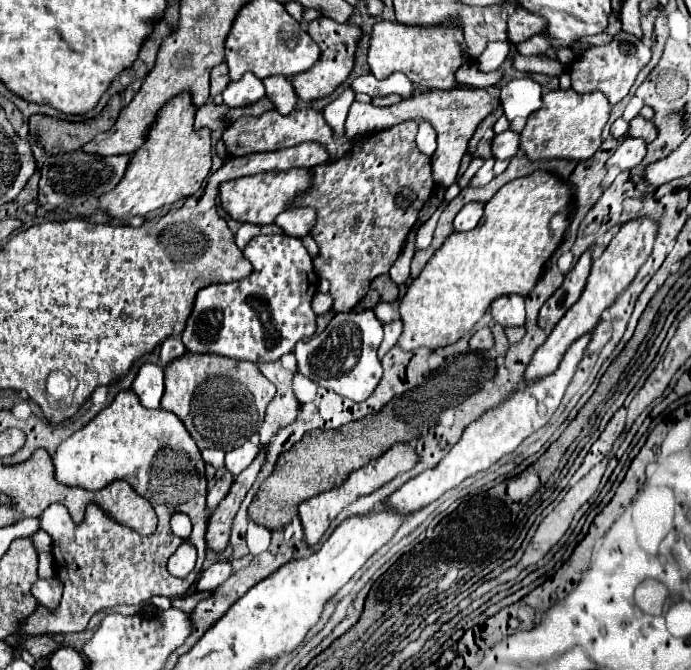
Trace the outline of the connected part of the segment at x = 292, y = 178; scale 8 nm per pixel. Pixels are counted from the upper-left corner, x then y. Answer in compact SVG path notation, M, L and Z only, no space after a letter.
M310 170L260 172L260 174L222 182L220 184L222 208L238 222L272 224L274 218L286 210L286 202L290 202L290 198L294 198L294 194L302 194L302 190L306 190L306 178L310 178Z

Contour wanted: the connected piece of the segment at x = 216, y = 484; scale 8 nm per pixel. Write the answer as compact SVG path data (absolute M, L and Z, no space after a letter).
M226 470L226 474L222 476L222 480L214 480L214 482L208 484L208 496L206 496L208 510L214 510L222 502L222 498L228 494L228 488L230 488L232 480L234 480L234 476Z

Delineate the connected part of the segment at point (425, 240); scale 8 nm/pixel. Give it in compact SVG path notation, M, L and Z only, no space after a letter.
M440 210L432 214L430 220L426 220L420 230L418 230L418 236L416 236L416 250L420 248L428 248L430 242L432 242L432 236L434 236L434 230L436 230L436 224L438 224L438 218L440 218Z

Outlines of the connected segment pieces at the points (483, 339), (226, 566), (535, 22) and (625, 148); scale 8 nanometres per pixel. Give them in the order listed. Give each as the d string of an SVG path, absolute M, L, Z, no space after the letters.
M488 326L480 328L480 330L474 332L472 338L470 338L470 348L472 348L472 350L490 350L492 346L494 346L494 336L492 336L492 332L490 332Z
M216 562L200 574L200 580L196 582L196 590L200 590L200 592L216 590L230 574L232 574L230 562Z
M516 8L510 18L508 18L508 42L510 44L518 44L528 40L530 36L542 32L542 26L546 22L542 22L536 14L526 14L526 10Z
M624 138L618 146L618 150L614 152L614 156L606 162L606 166L618 166L622 170L632 170L634 166L642 164L642 160L646 158L646 142L642 142L640 138Z

